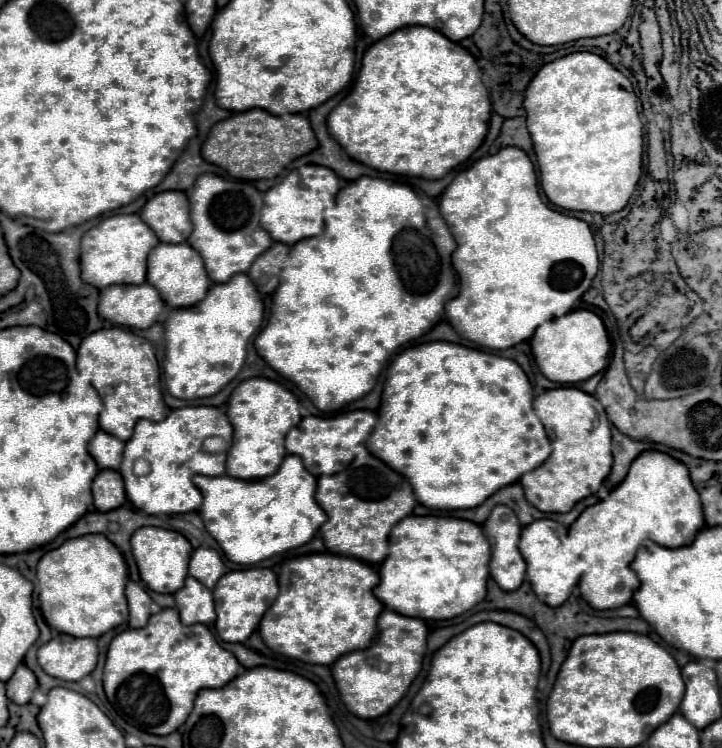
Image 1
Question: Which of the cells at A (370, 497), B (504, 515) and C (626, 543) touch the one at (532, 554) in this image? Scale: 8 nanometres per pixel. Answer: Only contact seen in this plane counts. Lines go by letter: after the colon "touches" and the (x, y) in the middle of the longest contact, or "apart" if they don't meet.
A: apart
B: touches (522, 554)
C: touches (572, 551)

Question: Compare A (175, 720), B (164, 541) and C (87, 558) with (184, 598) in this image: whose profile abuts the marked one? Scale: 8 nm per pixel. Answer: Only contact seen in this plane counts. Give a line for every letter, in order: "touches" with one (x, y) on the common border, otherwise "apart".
A: touches (188, 624)
B: touches (182, 586)
C: apart

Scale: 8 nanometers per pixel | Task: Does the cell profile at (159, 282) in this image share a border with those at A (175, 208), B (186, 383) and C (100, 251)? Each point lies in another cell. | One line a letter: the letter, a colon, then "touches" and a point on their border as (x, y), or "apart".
A: touches (172, 243)
B: touches (195, 303)
C: touches (146, 260)

